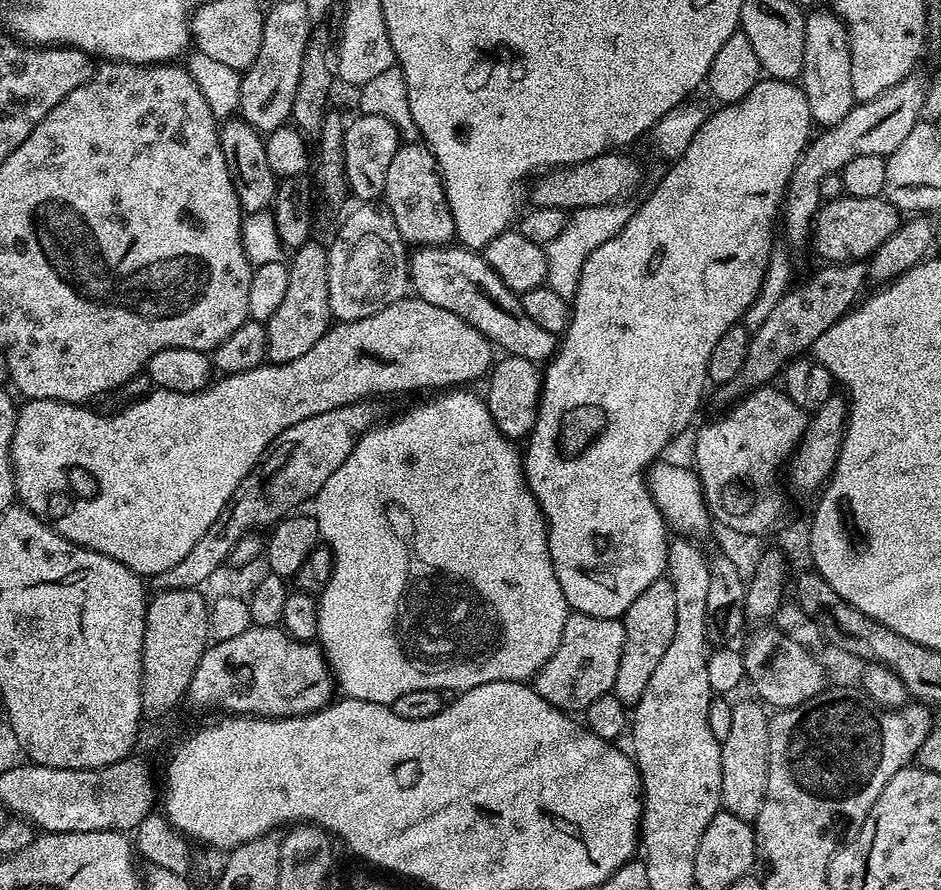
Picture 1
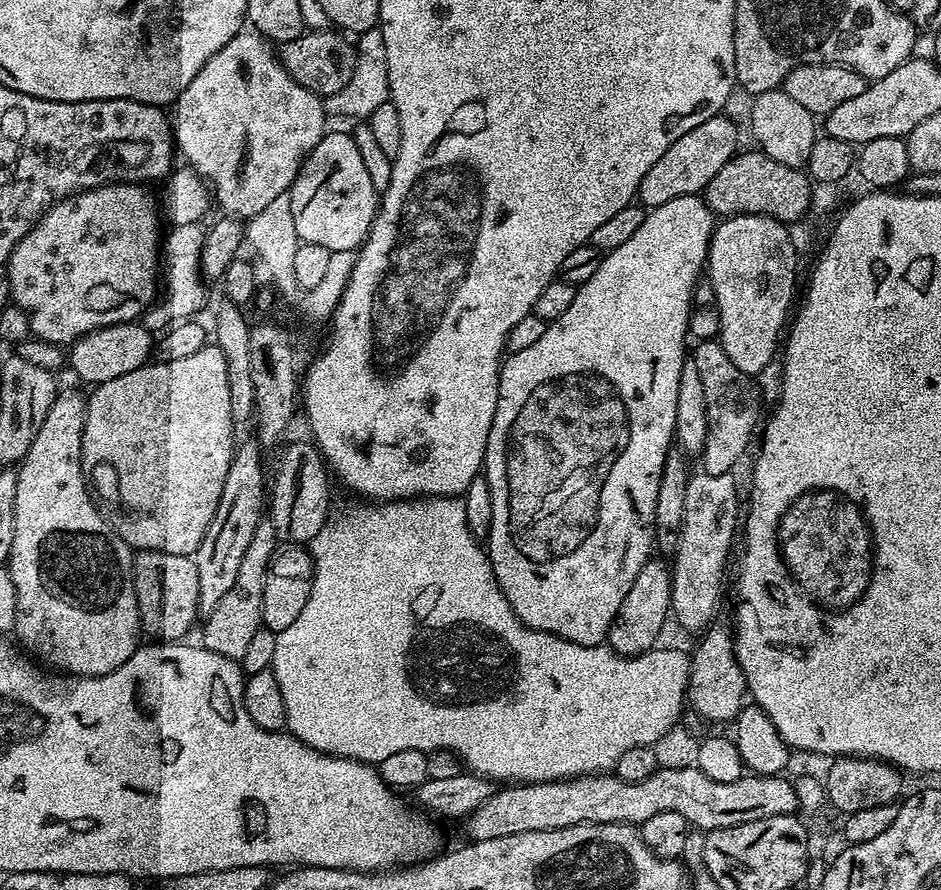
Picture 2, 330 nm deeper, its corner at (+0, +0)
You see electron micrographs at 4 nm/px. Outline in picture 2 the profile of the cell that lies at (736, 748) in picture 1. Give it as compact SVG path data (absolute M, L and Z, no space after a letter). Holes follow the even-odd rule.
M703 470L689 475L686 486L686 514L682 514L682 530L676 551L670 560L672 570L671 615L688 632L703 633L720 608L720 591L724 588L724 567L732 552L732 539L738 536L738 517L742 512L742 496L736 493L732 472L710 474Z

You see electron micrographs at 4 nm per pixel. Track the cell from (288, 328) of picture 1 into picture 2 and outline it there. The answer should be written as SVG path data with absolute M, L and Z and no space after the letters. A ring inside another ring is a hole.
M255 439L242 440L235 445L230 470L226 470L226 482L222 486L222 498L218 498L218 510L214 510L206 538L202 538L202 546L198 546L196 551L194 559L198 566L198 606L201 617L207 617L229 593L241 569L246 546L254 537L254 530L261 520L265 519L266 476L264 480L264 460L260 455L262 449Z

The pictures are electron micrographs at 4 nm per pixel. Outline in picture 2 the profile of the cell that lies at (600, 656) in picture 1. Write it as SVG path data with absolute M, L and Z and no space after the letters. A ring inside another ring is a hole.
M650 558L644 563L644 569L634 578L630 594L622 602L618 614L608 631L607 647L614 649L620 656L635 658L657 647L660 631L664 623L670 620L672 610L672 570L667 563Z

